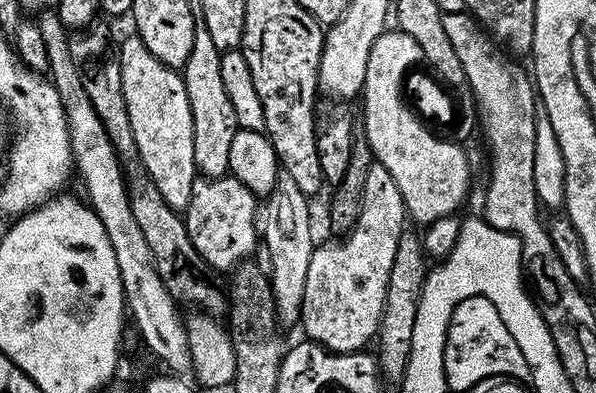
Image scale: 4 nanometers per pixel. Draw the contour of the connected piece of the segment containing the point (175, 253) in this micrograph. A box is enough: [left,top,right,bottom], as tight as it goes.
[84,65,227,318]

